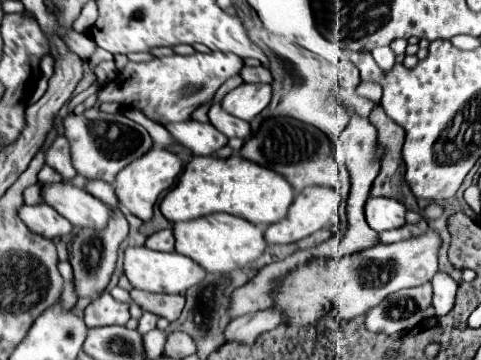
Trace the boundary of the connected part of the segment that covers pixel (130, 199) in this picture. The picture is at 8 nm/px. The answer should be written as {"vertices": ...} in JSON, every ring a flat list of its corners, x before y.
{"vertices":[[153,147,151,153,147,153,147,157,139,157,139,161,127,165,127,169,123,169,123,173,119,173,119,177,115,179,113,185,115,185,115,193,121,201,121,205,125,209,129,209,135,217,149,221,153,217,153,205,155,205,157,197,175,185,179,173,181,173,181,159,163,147]]}

